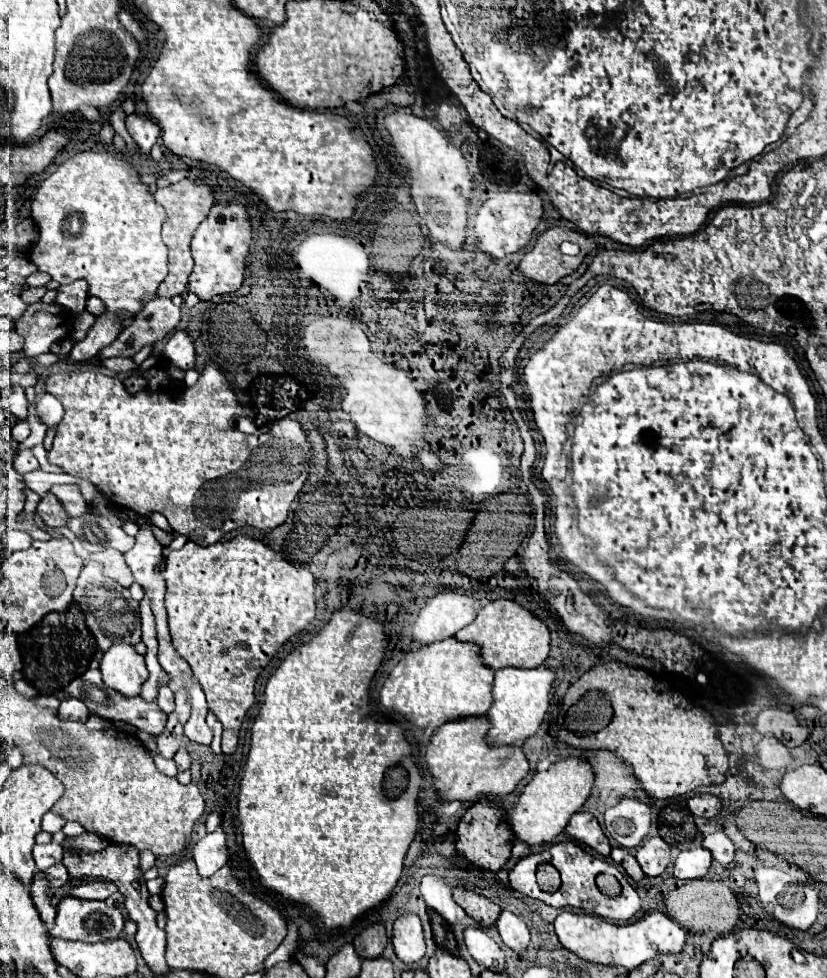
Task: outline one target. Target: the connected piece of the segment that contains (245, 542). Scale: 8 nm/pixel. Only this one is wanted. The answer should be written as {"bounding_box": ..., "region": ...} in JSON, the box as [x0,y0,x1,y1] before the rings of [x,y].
{"bounding_box":[164,535,314,755],"region":[[[238,535],[216,545],[196,545],[188,541],[180,551],[170,551],[164,559],[166,579],[166,613],[172,643],[176,651],[192,665],[192,673],[206,693],[210,711],[222,721],[222,751],[232,755],[238,745],[238,733],[246,711],[254,703],[254,683],[260,671],[270,663],[274,653],[296,633],[306,629],[314,619],[314,577],[302,565],[292,565],[280,553],[272,551],[258,539]]]}

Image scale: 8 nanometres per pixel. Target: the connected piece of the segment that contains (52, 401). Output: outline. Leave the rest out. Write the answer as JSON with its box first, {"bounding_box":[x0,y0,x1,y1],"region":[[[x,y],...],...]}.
{"bounding_box":[36,393,64,427],"region":[[[46,393],[46,395],[38,401],[36,409],[38,409],[42,421],[44,421],[48,427],[58,425],[60,419],[64,417],[64,407],[62,407],[62,403],[60,403],[54,395],[50,395],[50,393]]]}

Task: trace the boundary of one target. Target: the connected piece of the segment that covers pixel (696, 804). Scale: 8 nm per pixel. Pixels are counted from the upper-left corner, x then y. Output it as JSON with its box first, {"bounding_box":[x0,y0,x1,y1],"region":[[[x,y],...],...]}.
{"bounding_box":[688,793,722,817],"region":[[[702,793],[688,799],[688,809],[698,817],[716,817],[722,811],[722,801],[716,795]]]}

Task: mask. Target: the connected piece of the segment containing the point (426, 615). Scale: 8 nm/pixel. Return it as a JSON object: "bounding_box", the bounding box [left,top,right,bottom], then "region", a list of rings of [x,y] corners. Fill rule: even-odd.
{"bounding_box":[414,593,478,645],"region":[[[438,593],[420,611],[414,623],[414,641],[418,645],[430,645],[452,637],[476,619],[478,601],[472,595],[460,593]]]}

